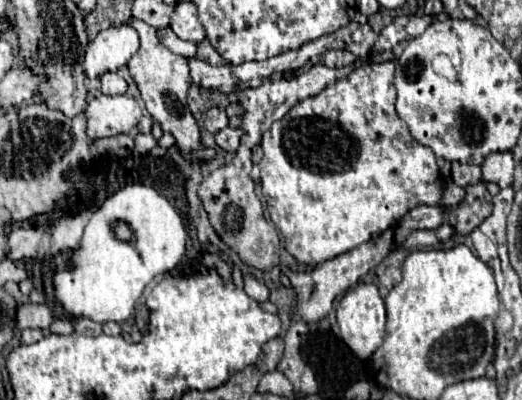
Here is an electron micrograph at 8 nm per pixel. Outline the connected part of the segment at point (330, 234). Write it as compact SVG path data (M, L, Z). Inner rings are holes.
M393 61L355 69L349 77L295 105L263 135L263 159L259 161L263 195L271 221L285 237L285 249L299 263L325 263L383 233L413 207L441 203L443 181L435 155L419 141L411 143L411 133L395 111L393 71Z

